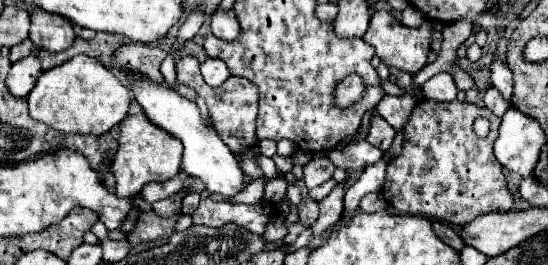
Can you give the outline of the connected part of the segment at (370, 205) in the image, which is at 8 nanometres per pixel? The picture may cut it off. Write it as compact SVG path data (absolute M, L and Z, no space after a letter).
M367 194L361 198L359 202L359 210L361 212L379 212L383 210L387 204L385 204L385 198L381 194Z

